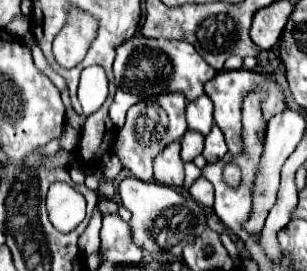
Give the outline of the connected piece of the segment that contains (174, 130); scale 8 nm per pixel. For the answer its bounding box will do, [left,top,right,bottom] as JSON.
[118,92,188,182]

